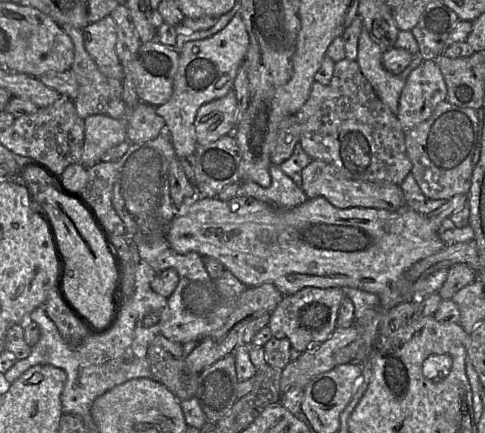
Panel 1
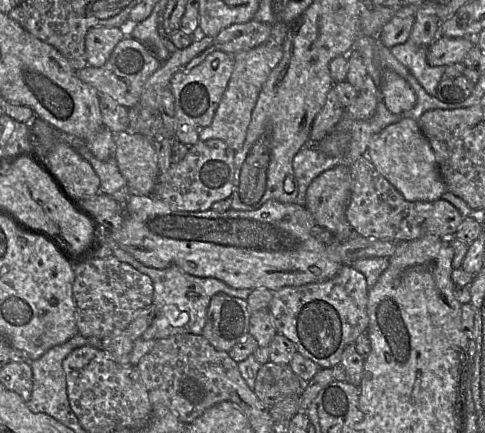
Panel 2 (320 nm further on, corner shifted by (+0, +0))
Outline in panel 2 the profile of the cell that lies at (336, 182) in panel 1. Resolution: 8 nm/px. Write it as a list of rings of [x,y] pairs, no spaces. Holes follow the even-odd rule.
[[[366,155],[349,166],[351,194],[346,219],[356,234],[364,238],[393,242],[412,241],[426,235],[452,238],[464,217],[446,200],[432,202],[407,201],[374,167]]]

